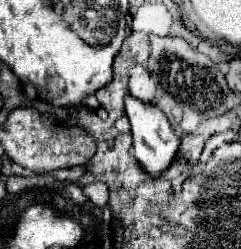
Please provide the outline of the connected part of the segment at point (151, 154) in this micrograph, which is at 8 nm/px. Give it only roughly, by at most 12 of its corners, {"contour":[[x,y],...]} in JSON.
{"contour":[[126,95],[134,153],[150,175],[160,175],[180,139],[152,103]]}

